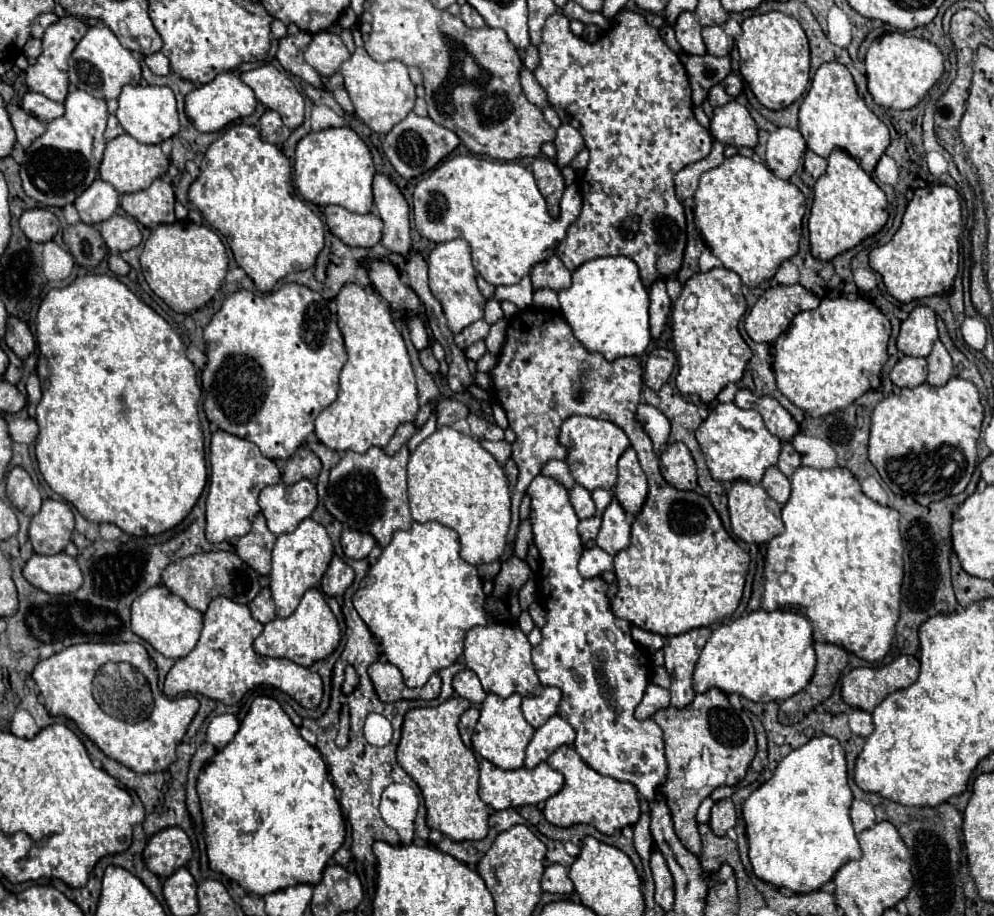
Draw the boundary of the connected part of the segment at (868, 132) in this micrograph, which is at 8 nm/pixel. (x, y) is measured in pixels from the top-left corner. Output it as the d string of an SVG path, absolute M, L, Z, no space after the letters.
M828 62L816 70L812 86L800 106L800 132L808 148L818 156L828 158L834 148L846 150L868 174L890 144L886 124L858 96L852 74L840 62Z

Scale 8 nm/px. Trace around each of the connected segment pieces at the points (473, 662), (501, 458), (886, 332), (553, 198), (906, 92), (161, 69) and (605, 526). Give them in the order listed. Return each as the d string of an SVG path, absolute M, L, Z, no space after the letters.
M492 622L488 626L476 626L466 632L464 640L464 660L466 666L476 672L486 694L498 694L500 698L508 698L518 692L520 696L538 696L542 692L542 684L534 672L530 660L530 642L522 634L520 628Z
M478 440L482 448L486 448L496 460L500 466L504 466L508 462L508 458L512 456L512 450L510 450L510 444L506 440L502 442L490 442L490 440Z
M862 296L824 297L820 306L812 312L800 312L792 320L790 328L774 344L774 374L778 390L798 408L810 416L826 416L834 410L850 406L866 390L870 390L870 378L878 376L888 360L886 346L891 334L891 324L872 302Z
M538 156L534 160L534 164L532 164L532 172L534 172L534 178L536 178L536 184L538 184L540 192L546 198L550 216L558 218L558 214L560 214L560 206L558 204L560 204L562 192L566 188L560 168L552 160L548 160L546 156Z
M902 32L884 34L878 40L874 40L866 52L864 64L866 64L868 90L874 102L878 106L894 110L914 108L944 72L942 52L934 44L922 38L906 36Z
M156 52L156 54L152 54L152 56L146 56L144 62L148 64L148 68L150 68L154 74L160 74L160 76L170 74L170 60L168 60L162 52Z
M614 498L610 506L602 514L602 526L594 540L602 550L610 556L626 550L630 544L630 516L622 510L618 500Z

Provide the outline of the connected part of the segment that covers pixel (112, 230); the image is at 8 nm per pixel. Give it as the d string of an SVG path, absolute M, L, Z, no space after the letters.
M118 214L100 224L100 234L110 252L126 252L142 242L142 232L136 222Z

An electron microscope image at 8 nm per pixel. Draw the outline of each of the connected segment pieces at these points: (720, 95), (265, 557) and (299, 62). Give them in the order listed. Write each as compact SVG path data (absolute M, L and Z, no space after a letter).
M718 84L718 86L714 86L712 90L710 90L710 94L708 94L708 102L714 106L714 108L718 108L718 106L724 106L724 104L728 104L732 98L724 92L724 88Z
M258 514L252 522L252 530L236 540L236 554L258 574L270 572L270 552L274 548L276 536L266 528L266 520Z
M298 32L296 36L284 36L278 42L278 52L276 52L276 60L282 64L282 68L286 72L292 72L294 76L300 76L302 80L306 80L308 84L320 88L320 74L304 60L304 50L310 44L312 34L302 34Z

